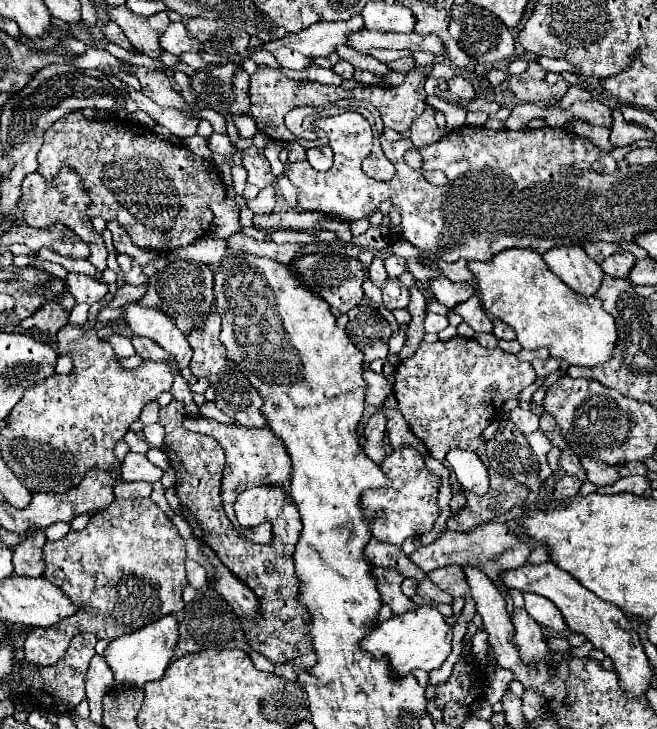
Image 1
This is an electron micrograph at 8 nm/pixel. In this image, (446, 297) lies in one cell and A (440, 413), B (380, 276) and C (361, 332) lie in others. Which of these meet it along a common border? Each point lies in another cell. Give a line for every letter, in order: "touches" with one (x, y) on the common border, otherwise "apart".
A: apart
B: apart
C: apart

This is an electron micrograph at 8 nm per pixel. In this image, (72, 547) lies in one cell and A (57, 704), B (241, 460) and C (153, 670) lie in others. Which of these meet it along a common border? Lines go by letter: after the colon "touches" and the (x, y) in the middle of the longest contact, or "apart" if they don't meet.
A: touches (65, 650)
B: apart
C: touches (142, 627)

